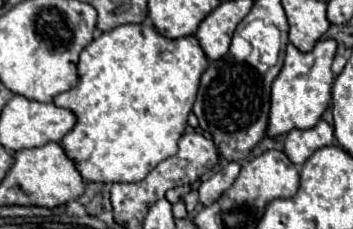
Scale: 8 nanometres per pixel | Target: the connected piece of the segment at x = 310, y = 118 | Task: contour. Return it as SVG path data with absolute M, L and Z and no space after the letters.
M331 38L319 40L315 48L307 54L301 54L293 44L287 44L283 68L271 84L271 110L269 110L267 138L277 138L281 134L287 134L289 130L309 130L319 122L331 98L331 84L333 84L331 62L335 50L337 50L337 42Z

